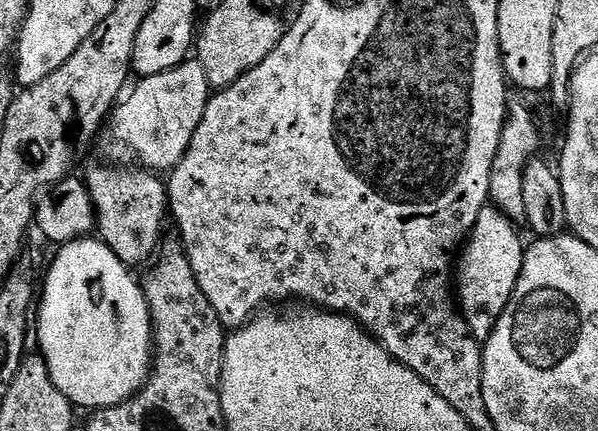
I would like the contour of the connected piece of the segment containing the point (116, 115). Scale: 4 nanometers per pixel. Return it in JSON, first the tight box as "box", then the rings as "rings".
{"box":[112,58,212,174],"rings":[[[188,58],[180,66],[168,70],[164,74],[144,76],[137,82],[139,84],[135,88],[133,85],[129,89],[128,95],[115,107],[112,113],[114,136],[128,151],[134,152],[135,158],[138,159],[135,161],[141,167],[155,174],[166,174],[177,168],[178,163],[182,161],[192,142],[192,134],[196,134],[196,126],[200,126],[200,122],[204,118],[206,104],[212,95],[208,74],[197,58]]]}

